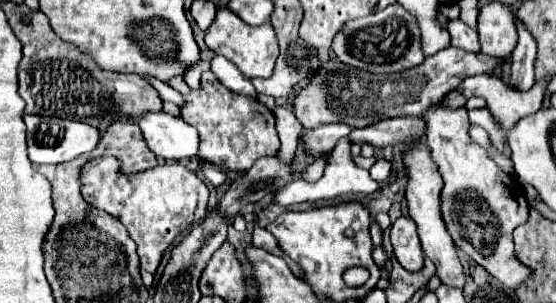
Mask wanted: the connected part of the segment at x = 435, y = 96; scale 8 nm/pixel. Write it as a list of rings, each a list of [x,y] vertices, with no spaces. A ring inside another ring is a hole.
[[[444,48],[438,54],[426,56],[422,66],[396,74],[372,74],[360,68],[342,64],[336,56],[322,62],[308,78],[308,84],[296,92],[294,116],[304,128],[316,128],[322,124],[344,122],[352,128],[366,128],[378,120],[398,116],[420,116],[428,106],[440,102],[448,92],[456,90],[464,78],[482,74],[502,60],[484,58],[484,54],[470,54],[458,48]]]

